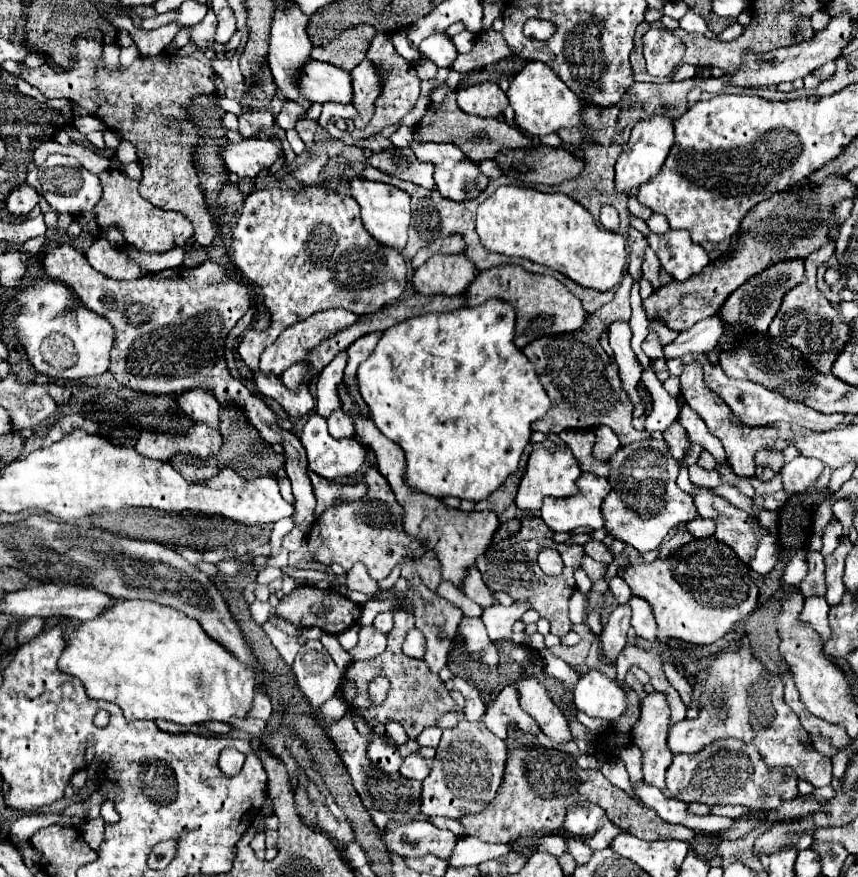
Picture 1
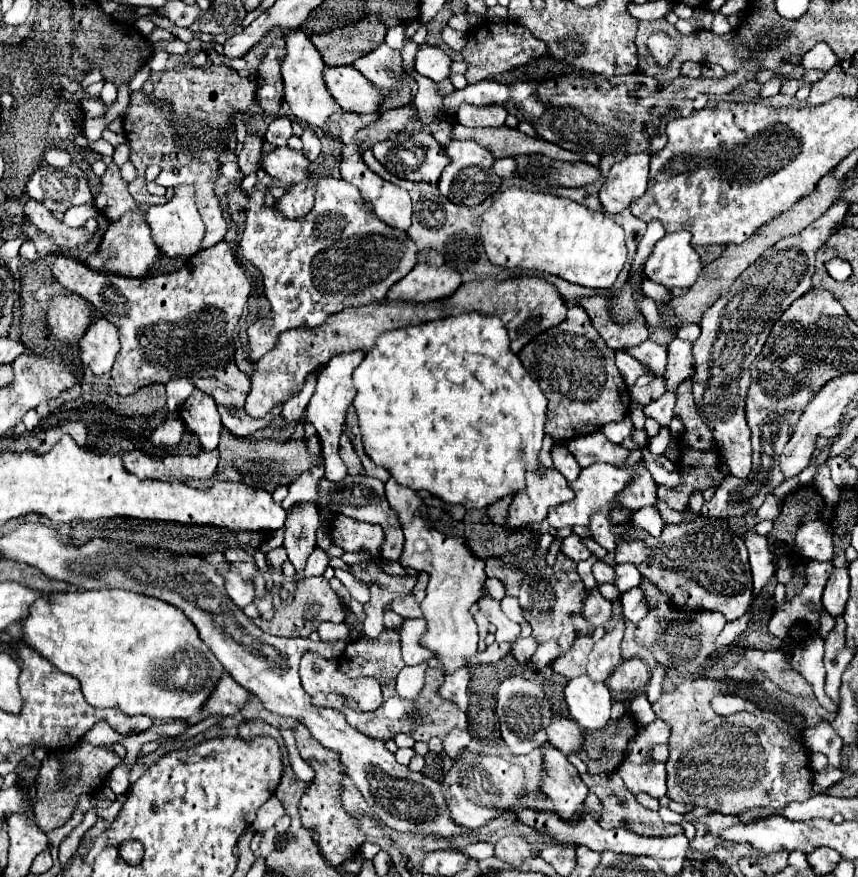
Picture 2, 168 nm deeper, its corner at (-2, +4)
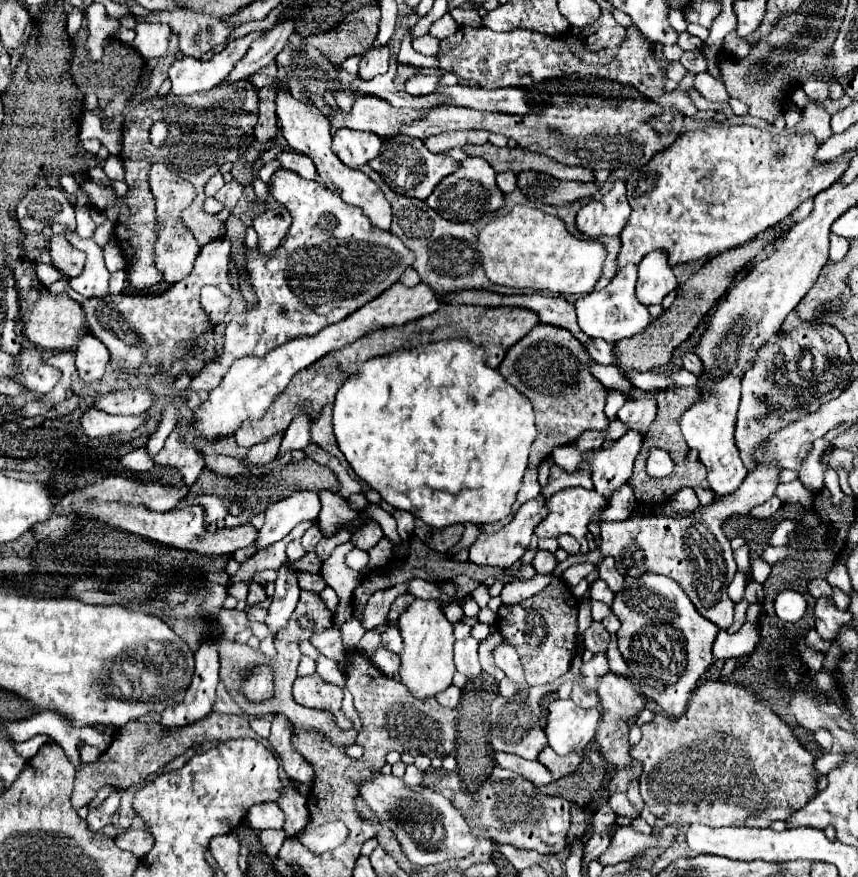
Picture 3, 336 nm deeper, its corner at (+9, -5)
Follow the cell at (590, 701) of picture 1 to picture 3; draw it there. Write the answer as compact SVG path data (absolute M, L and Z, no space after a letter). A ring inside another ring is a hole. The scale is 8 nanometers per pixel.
M573 700L551 702L545 724L549 746L559 756L587 748L587 744L595 738L599 718L599 710L581 710Z

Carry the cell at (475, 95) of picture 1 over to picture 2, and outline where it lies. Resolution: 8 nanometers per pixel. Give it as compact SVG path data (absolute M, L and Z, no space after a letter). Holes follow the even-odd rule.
M462 103L456 111L456 119L466 127L500 127L504 125L508 111L504 105L488 105L476 107L470 103Z

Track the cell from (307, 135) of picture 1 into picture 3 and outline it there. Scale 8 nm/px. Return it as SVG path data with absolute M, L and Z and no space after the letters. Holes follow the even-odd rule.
M289 150L289 152L277 154L275 160L279 162L279 168L291 170L291 172L299 174L305 180L315 180L315 176L317 176L317 170L313 166L313 160L311 158L305 158L303 154L297 154L297 152L291 152Z

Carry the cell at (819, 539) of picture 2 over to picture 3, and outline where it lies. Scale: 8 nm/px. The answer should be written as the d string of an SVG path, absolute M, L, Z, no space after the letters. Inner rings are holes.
M767 546L767 548L763 548L763 552L761 552L761 558L767 562L767 564L775 564L779 558L783 558L783 556L787 556L789 554L789 546L777 546L777 548L773 548L773 546Z

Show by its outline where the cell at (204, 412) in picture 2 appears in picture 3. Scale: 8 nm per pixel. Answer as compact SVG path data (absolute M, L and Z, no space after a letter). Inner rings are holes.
M177 432L167 438L163 450L153 458L153 462L159 466L175 466L187 486L191 486L203 470L203 456L185 442L181 442Z

